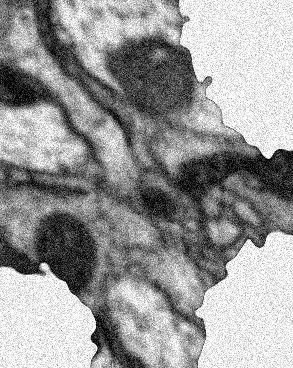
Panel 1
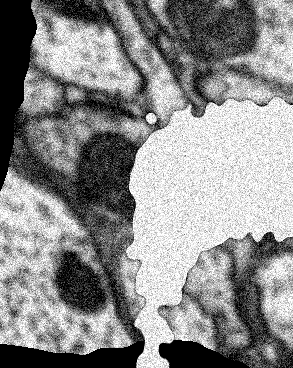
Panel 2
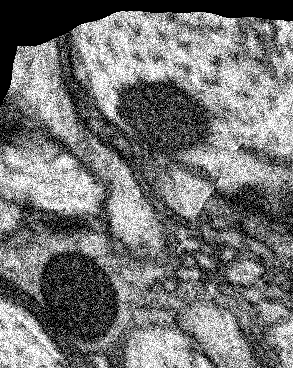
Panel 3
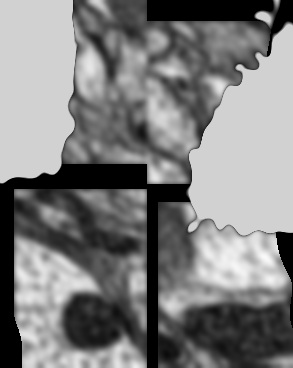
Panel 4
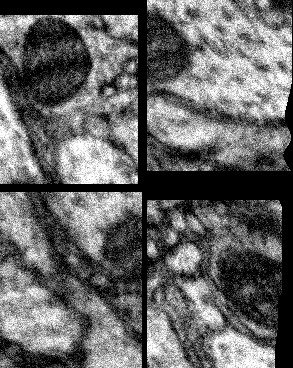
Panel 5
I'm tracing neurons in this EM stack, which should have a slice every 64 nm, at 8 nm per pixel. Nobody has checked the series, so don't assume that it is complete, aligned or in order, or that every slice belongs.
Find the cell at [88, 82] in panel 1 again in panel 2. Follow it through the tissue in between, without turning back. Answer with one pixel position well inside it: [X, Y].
[152, 28]

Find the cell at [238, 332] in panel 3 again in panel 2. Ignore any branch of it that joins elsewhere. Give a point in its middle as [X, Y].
[207, 272]

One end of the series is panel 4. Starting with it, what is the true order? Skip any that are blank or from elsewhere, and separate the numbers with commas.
4, 1, 2, 3, 5

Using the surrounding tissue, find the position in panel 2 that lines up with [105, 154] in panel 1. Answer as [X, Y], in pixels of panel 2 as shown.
[149, 85]

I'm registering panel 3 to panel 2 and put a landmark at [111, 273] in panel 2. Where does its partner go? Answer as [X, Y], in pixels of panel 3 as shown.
[116, 365]

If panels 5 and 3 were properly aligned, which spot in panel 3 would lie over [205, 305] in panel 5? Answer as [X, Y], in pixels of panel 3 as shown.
[269, 304]

